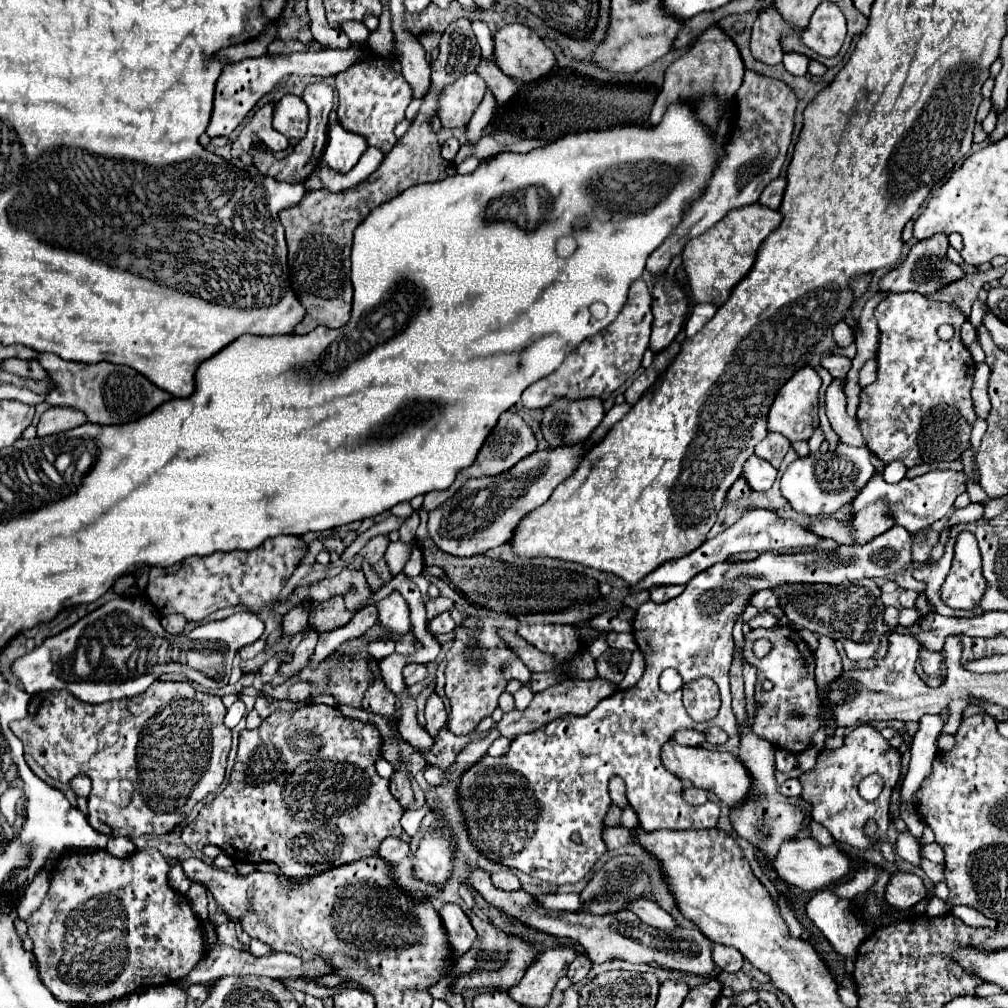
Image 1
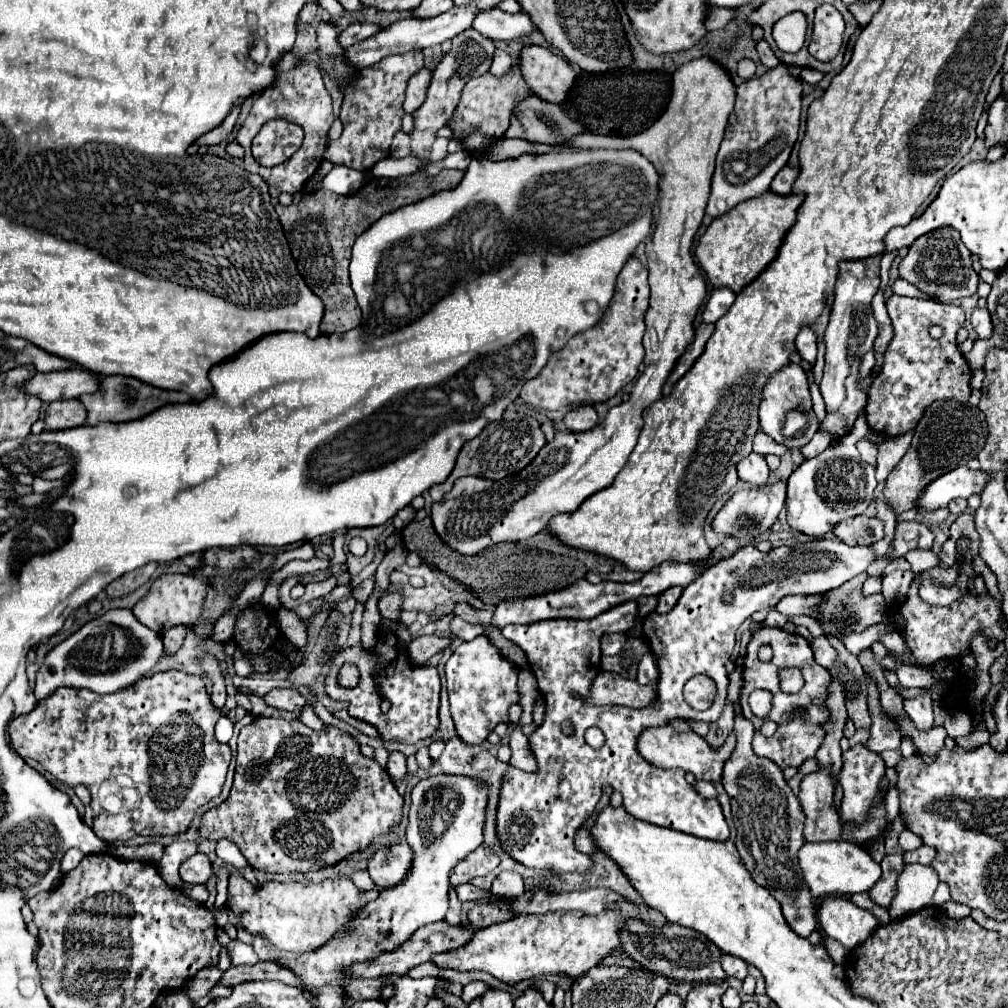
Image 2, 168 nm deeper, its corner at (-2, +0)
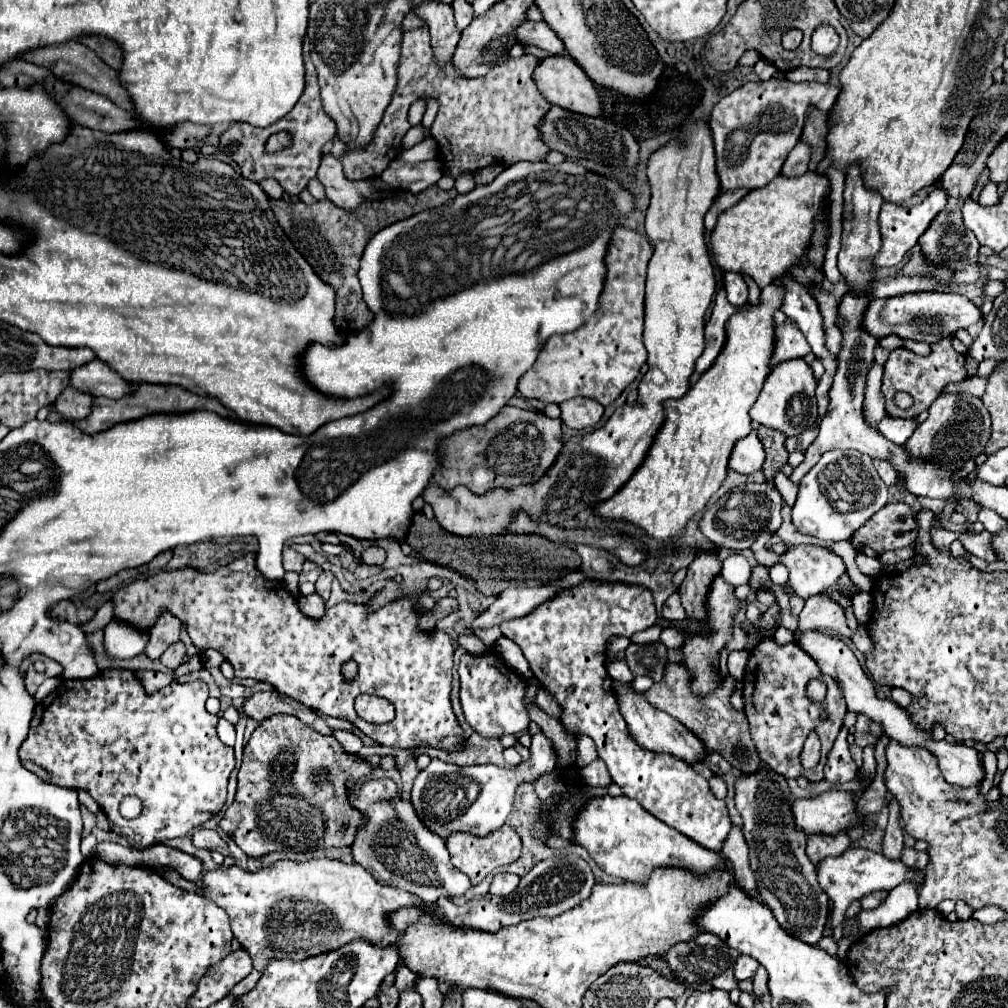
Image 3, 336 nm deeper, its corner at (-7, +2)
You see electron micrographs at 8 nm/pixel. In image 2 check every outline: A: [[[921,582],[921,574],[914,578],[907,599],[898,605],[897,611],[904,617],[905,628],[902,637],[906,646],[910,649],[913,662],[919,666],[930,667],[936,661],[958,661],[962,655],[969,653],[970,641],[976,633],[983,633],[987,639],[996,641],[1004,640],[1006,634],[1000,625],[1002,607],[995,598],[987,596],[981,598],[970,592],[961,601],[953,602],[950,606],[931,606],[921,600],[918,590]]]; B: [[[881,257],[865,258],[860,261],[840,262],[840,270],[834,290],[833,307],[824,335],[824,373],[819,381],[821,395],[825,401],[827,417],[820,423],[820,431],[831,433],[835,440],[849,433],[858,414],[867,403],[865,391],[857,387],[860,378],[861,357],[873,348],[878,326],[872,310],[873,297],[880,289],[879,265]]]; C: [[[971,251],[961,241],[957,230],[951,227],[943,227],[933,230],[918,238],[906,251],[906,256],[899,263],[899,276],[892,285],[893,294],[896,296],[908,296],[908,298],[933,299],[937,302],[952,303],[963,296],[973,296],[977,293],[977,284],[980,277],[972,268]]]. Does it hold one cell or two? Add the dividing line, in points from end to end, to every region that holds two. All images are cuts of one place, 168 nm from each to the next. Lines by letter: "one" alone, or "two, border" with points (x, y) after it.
A: one
B: one
C: two, border (900, 278), (902, 277), (909, 281), (932, 298)

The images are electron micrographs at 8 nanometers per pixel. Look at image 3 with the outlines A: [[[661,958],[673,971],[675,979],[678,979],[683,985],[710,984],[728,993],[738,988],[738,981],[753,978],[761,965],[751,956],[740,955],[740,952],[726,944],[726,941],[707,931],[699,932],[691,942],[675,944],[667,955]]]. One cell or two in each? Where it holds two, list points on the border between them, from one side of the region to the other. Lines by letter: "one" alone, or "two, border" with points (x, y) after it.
A: two, border (741, 955), (733, 965), (733, 974), (737, 981)

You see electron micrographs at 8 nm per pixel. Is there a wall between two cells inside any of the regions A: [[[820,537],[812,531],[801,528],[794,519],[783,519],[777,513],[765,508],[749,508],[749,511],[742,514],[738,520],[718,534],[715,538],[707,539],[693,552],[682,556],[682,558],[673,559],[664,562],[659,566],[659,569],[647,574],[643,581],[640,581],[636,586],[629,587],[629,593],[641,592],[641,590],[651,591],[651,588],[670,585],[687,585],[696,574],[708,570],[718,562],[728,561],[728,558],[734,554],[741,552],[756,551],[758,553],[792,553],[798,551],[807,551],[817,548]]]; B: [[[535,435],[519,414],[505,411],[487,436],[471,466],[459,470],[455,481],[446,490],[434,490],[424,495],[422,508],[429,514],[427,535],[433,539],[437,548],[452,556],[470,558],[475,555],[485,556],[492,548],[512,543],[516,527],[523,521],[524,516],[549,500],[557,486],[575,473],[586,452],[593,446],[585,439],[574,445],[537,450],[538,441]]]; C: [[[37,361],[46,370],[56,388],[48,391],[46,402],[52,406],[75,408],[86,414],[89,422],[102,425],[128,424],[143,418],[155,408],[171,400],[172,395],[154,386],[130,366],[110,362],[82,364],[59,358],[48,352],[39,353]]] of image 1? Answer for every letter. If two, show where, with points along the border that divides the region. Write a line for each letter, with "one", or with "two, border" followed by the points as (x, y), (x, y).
A: one
B: two, border (536, 450), (496, 475), (471, 477), (448, 498), (428, 511)
C: one

